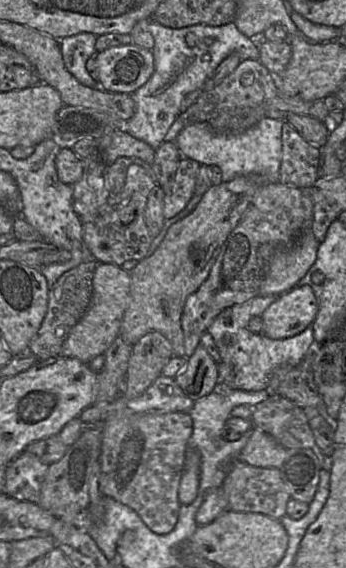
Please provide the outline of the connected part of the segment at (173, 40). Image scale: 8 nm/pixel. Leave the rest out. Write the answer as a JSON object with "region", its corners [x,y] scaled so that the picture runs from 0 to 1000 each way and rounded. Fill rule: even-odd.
{"region":[[[434,37],[428,55],[445,67],[445,83],[436,86],[445,99],[445,127],[410,153],[376,165],[393,194],[347,229],[451,262],[471,252],[488,225],[514,206],[529,173],[578,155],[656,99],[682,92],[697,107],[746,106],[751,92],[746,77],[697,58],[676,39],[639,46],[569,42],[506,51]],[[543,58],[569,63],[566,81],[540,79],[535,63]],[[592,65],[613,65],[616,76],[598,79]]]}

